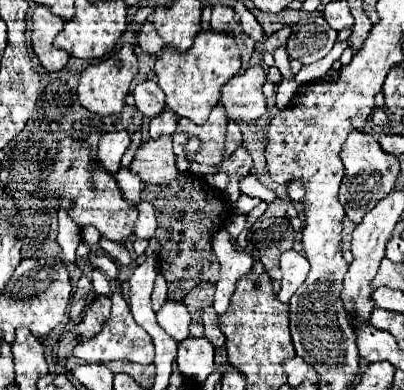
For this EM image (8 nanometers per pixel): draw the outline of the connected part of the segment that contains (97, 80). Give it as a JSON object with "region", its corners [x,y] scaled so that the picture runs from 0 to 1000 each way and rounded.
{"region":[[[304,113],[304,123],[270,144],[265,154],[250,154],[245,164],[225,164],[200,185],[200,205],[196,205],[196,226],[191,226],[191,251],[200,262],[200,272],[210,272],[215,282],[235,287],[235,292],[290,292],[300,287],[300,277],[309,272],[309,246],[319,241],[319,221],[324,205],[334,200],[344,169],[339,169],[339,144],[334,144],[334,123],[329,113]]]}

